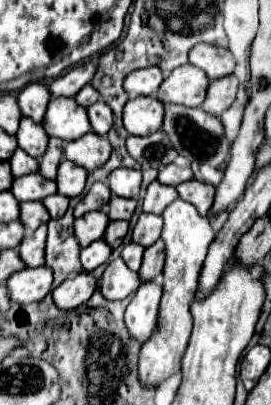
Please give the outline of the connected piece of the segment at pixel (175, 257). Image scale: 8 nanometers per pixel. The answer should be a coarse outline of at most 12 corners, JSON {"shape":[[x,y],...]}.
{"shape":[[188,180],[162,212],[166,244],[158,330],[138,382],[180,372],[190,304],[216,236],[214,186]]}

